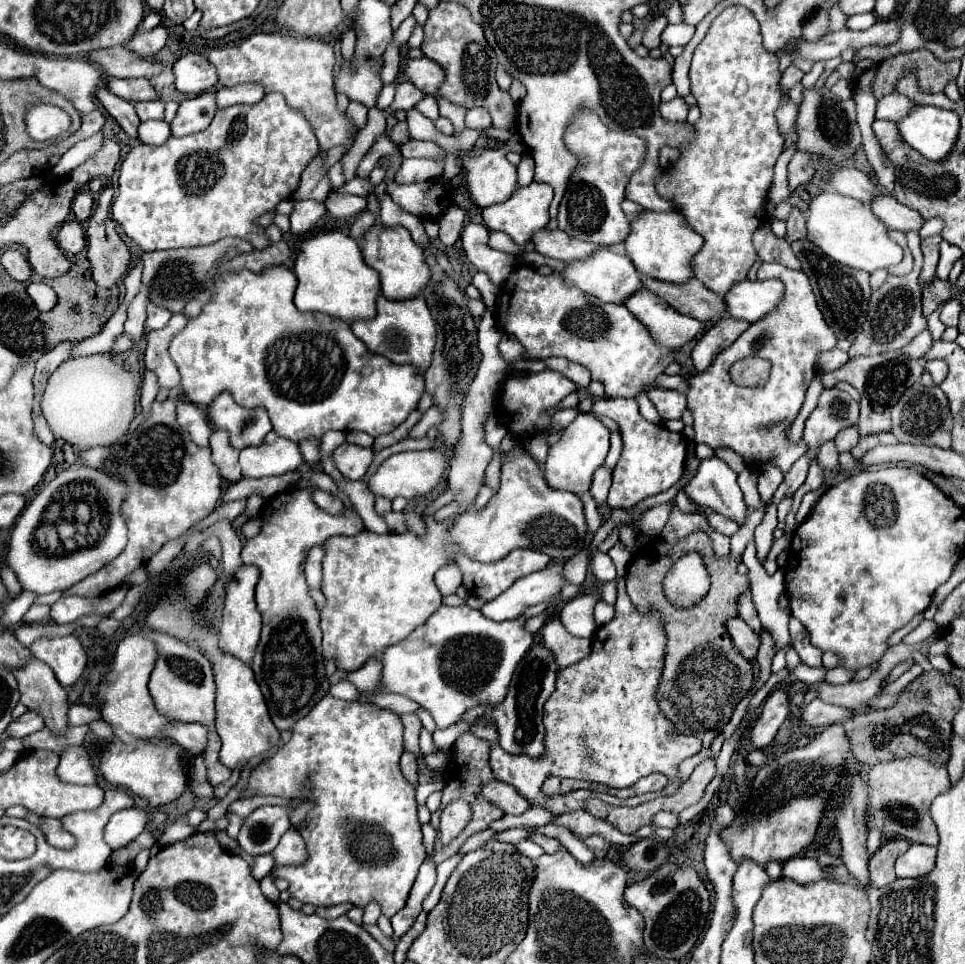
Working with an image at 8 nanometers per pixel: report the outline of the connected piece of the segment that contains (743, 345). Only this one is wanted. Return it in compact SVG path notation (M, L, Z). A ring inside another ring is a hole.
M763 263L757 271L757 279L779 279L785 285L781 303L763 319L751 323L751 327L741 333L733 345L719 353L715 363L705 373L697 373L693 379L689 379L687 403L689 411L693 413L695 443L705 443L711 449L729 447L745 457L747 463L771 461L783 473L787 473L791 465L805 453L803 441L799 445L787 443L785 431L789 429L789 425L777 425L767 431L759 429L759 425L779 423L787 419L793 421L797 417L805 399L805 391L817 373L819 355L823 351L831 351L837 345L837 337L829 329L829 325L825 325L805 273L779 263ZM751 355L767 359L773 365L771 377L761 389L737 387L729 377L731 365Z

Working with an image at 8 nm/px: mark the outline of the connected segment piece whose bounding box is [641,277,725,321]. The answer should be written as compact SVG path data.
M651 277L641 279L645 289L655 293L657 297L665 299L675 311L695 317L699 321L713 321L725 315L725 305L723 299L713 291L705 289L701 281L695 277L685 281L685 283L667 283Z

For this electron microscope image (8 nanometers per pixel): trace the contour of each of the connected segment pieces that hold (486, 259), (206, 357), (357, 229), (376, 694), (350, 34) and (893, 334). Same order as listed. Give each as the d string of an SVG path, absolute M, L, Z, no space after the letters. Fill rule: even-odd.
M469 223L461 233L463 251L475 271L483 271L495 285L503 285L515 267L515 255L489 247L489 231L483 225Z
M275 265L261 273L241 269L215 275L215 291L209 303L199 317L187 321L185 329L173 337L169 347L181 373L181 387L187 399L207 407L219 393L229 391L243 407L265 407L273 431L291 441L321 437L331 429L345 433L363 431L371 437L391 433L407 419L425 393L423 375L419 375L413 365L397 365L371 353L365 343L353 335L349 323L323 313L301 313L293 303L295 287L297 277L285 265Z
M361 212L356 217L356 220L351 228L350 235L355 240L361 239L363 233L375 224L375 217L374 215L369 212Z
M369 661L367 665L361 667L361 671L353 671L347 675L347 681L353 683L361 695L363 701L369 701L373 705L391 709L393 713L409 713L409 711L417 711L419 705L407 697L399 697L393 693L387 693L383 689L383 681L381 681L381 671L383 665L377 661Z
M352 29L344 32L341 35L340 44L341 44L341 55L345 59L351 59L351 55L354 53L354 47L356 43L356 35Z
M907 231L905 235L907 235L909 249L915 255L915 267L905 277L889 277L879 289L873 291L871 301L869 301L867 321L863 323L861 333L853 341L853 345L849 349L849 357L877 355L877 353L901 349L919 331L923 331L927 327L927 321L925 321L925 317L921 313L921 289L919 289L919 283L917 283L917 277L919 277L919 271L921 271L921 261L923 261L923 255L921 255L921 249L919 249L919 241L921 239L919 239L917 231Z

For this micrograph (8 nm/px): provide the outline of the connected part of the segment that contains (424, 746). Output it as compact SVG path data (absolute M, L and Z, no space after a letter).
M421 729L421 751L423 751L423 755L429 755L429 753L437 753L439 751L435 747L435 743L433 743L431 733L427 729Z

